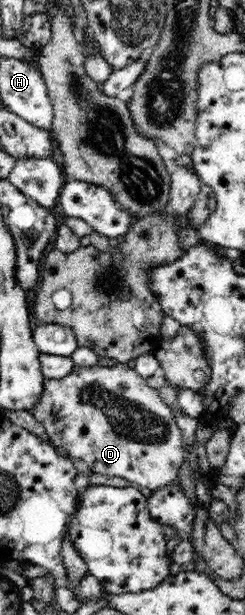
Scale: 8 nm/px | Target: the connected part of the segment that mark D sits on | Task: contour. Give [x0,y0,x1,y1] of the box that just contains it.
[31,363,186,491]

